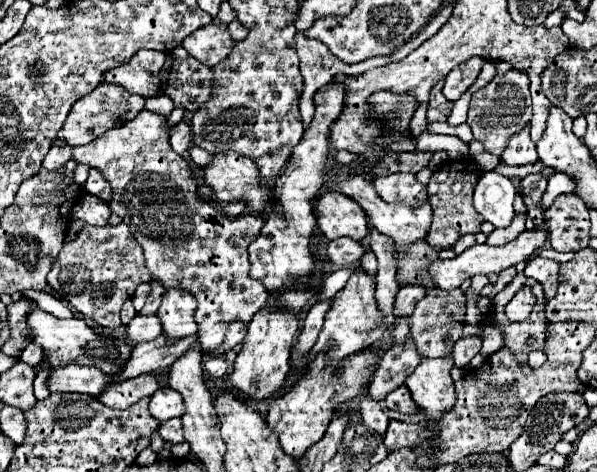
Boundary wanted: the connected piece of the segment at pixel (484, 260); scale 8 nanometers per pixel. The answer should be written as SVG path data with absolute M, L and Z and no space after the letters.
M534 228L534 230L524 230L516 240L504 244L504 246L488 246L488 244L476 244L472 248L466 248L462 254L450 258L450 260L440 260L436 258L434 262L430 262L430 276L434 280L434 284L440 290L454 290L458 288L466 278L472 278L476 274L492 274L492 272L502 272L510 266L516 266L520 260L530 258L534 252L538 252L538 248L542 248L546 242L546 232L542 228Z

